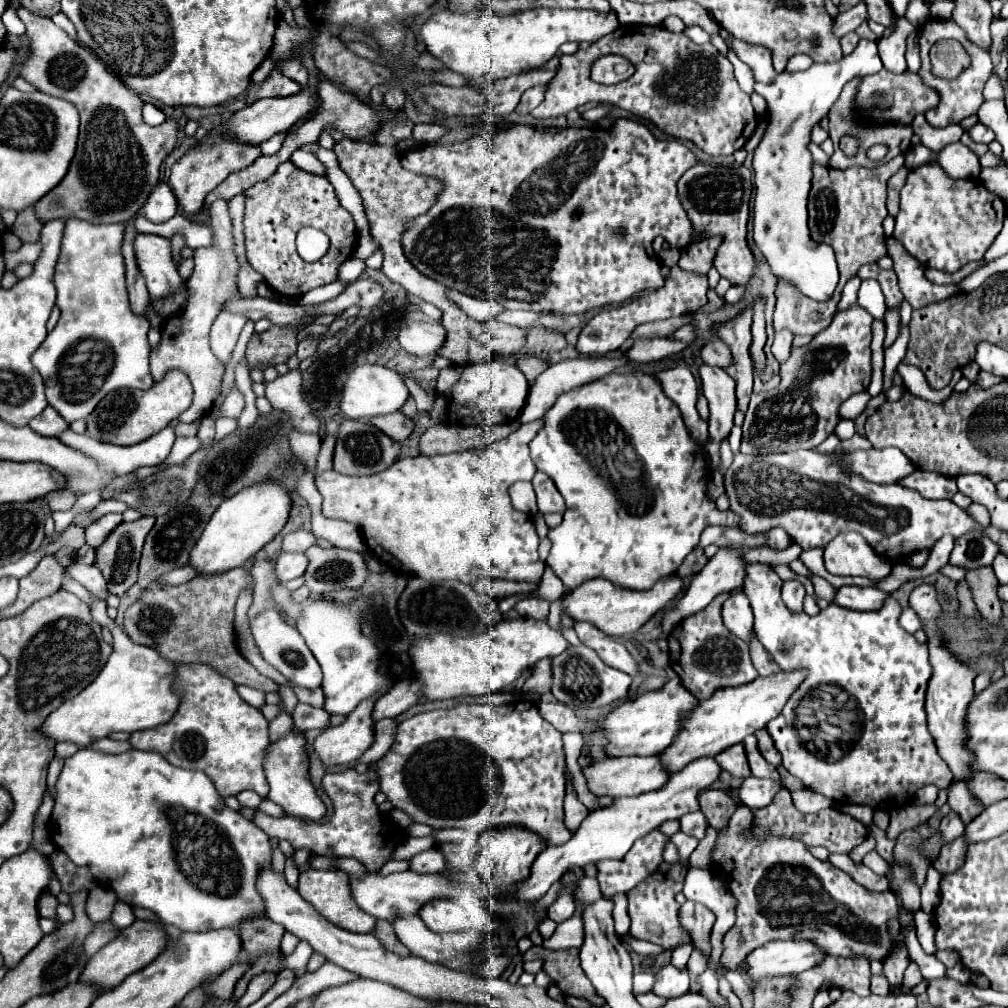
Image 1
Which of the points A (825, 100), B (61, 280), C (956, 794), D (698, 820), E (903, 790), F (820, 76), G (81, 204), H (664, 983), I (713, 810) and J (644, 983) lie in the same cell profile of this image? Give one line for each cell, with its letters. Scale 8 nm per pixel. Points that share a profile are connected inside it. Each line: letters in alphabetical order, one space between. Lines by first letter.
A F
B
C
D
E
G
H
I
J

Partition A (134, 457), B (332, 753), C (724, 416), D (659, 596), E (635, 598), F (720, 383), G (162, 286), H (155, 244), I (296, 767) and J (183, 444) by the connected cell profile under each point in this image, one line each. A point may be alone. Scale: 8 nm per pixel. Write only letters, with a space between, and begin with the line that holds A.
A
B
C F
D E
G H
I
J

